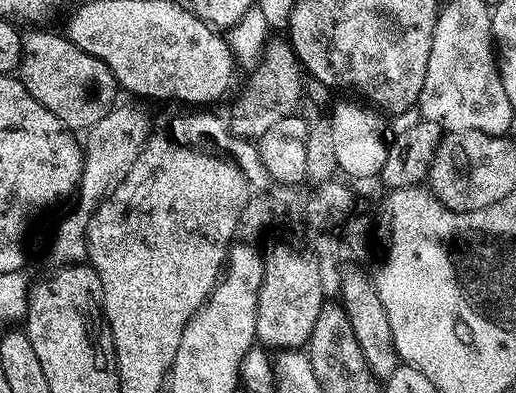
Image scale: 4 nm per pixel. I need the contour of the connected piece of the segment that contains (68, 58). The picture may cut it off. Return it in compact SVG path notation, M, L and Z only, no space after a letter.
M22 31L22 56L16 72L24 89L68 129L89 129L115 106L120 86L108 65L78 48L65 34Z

